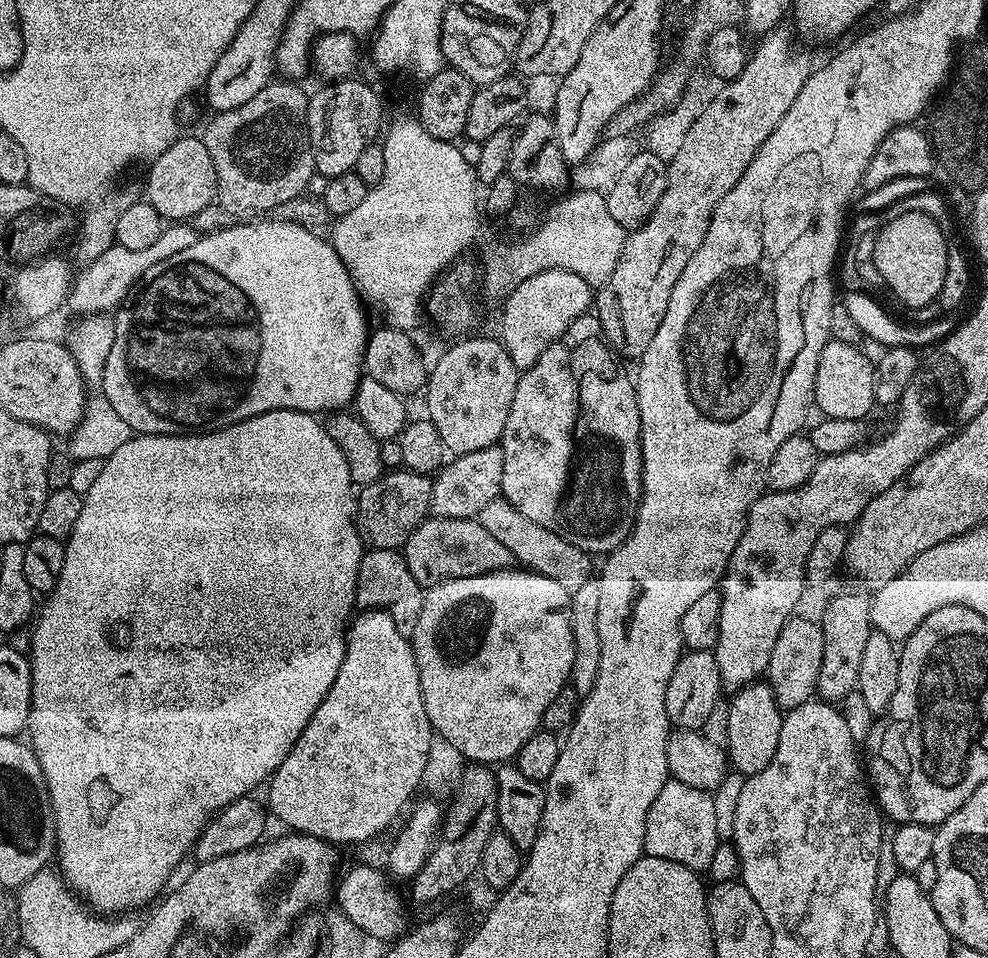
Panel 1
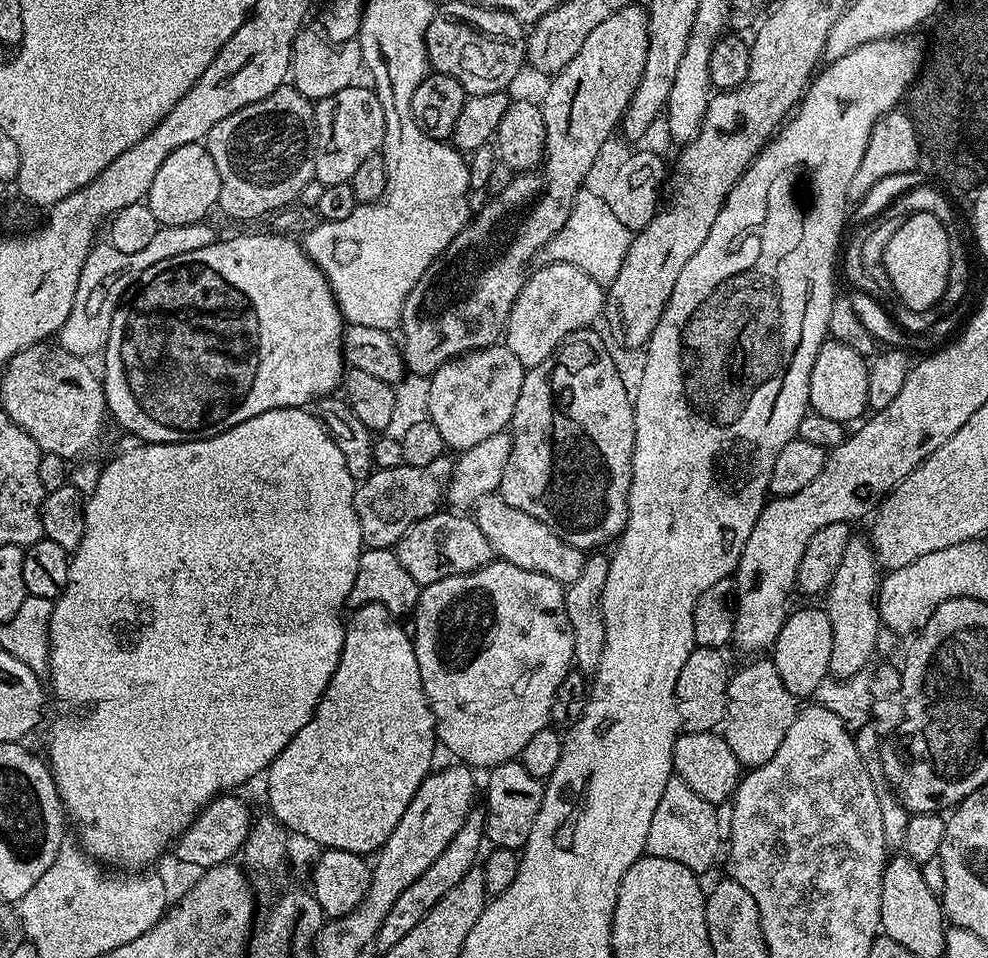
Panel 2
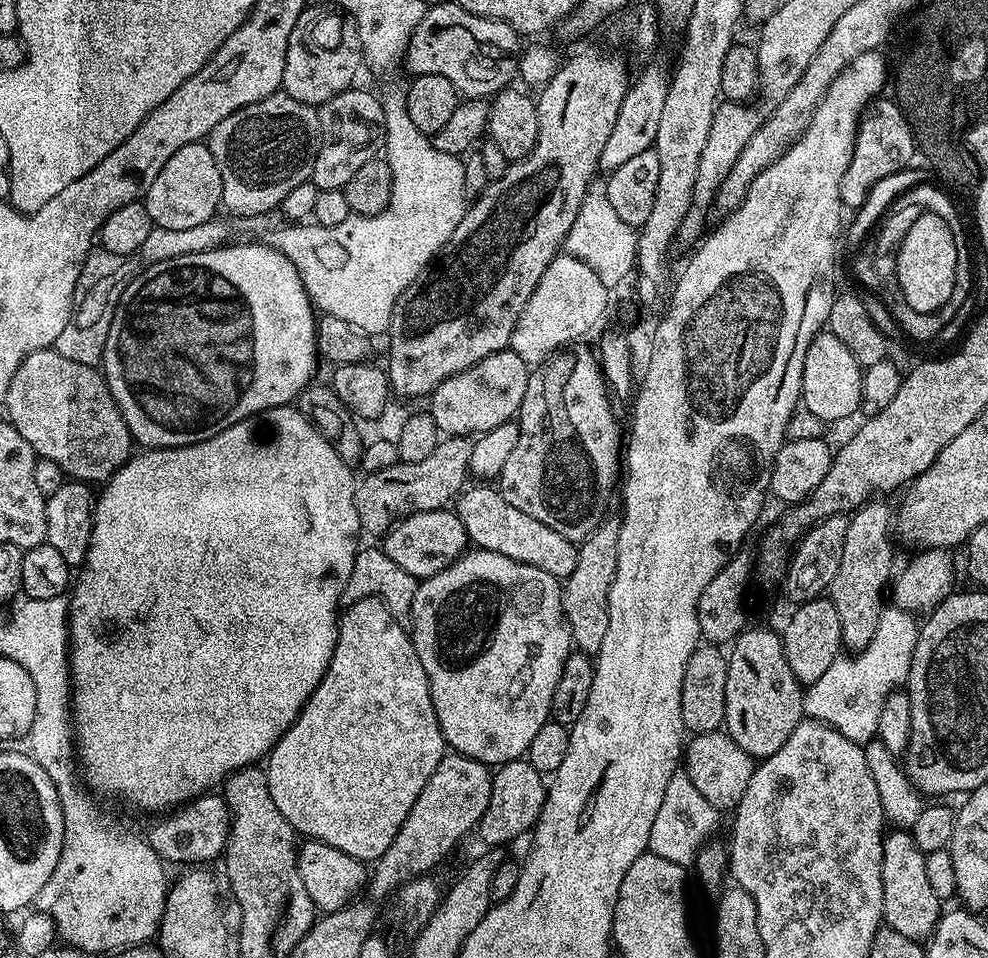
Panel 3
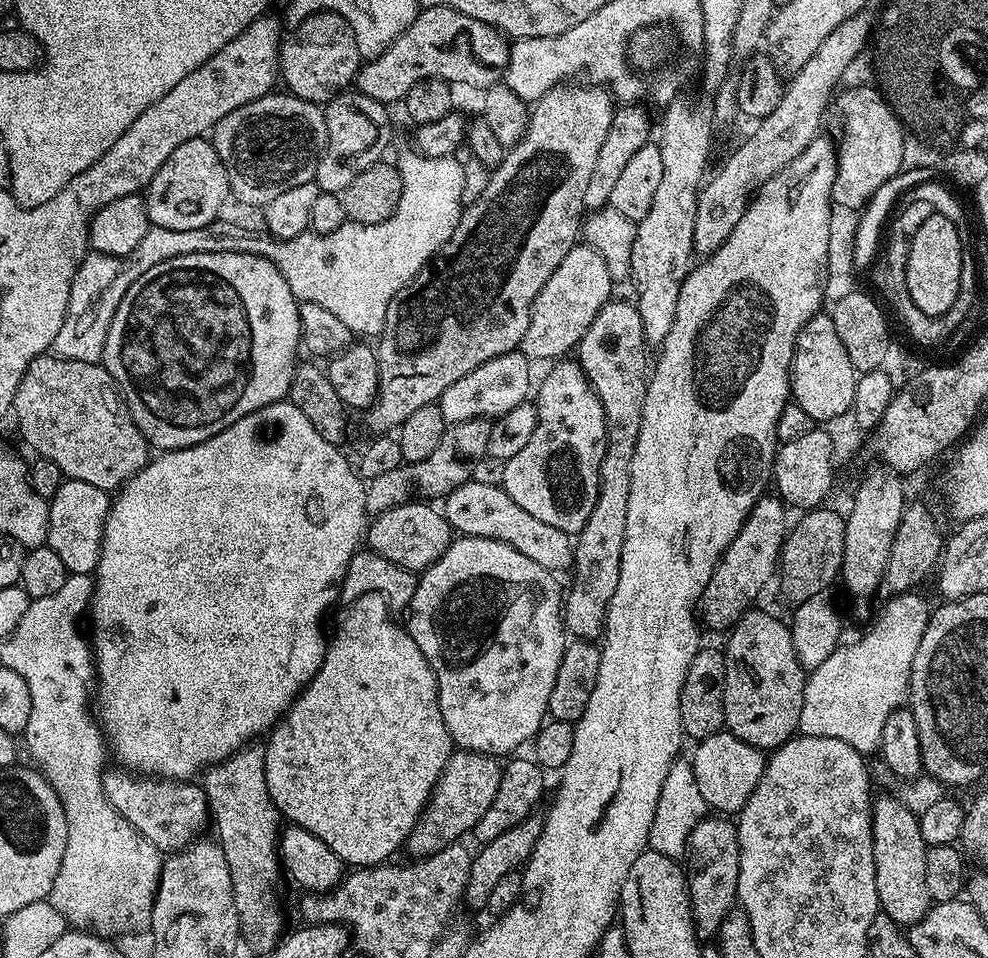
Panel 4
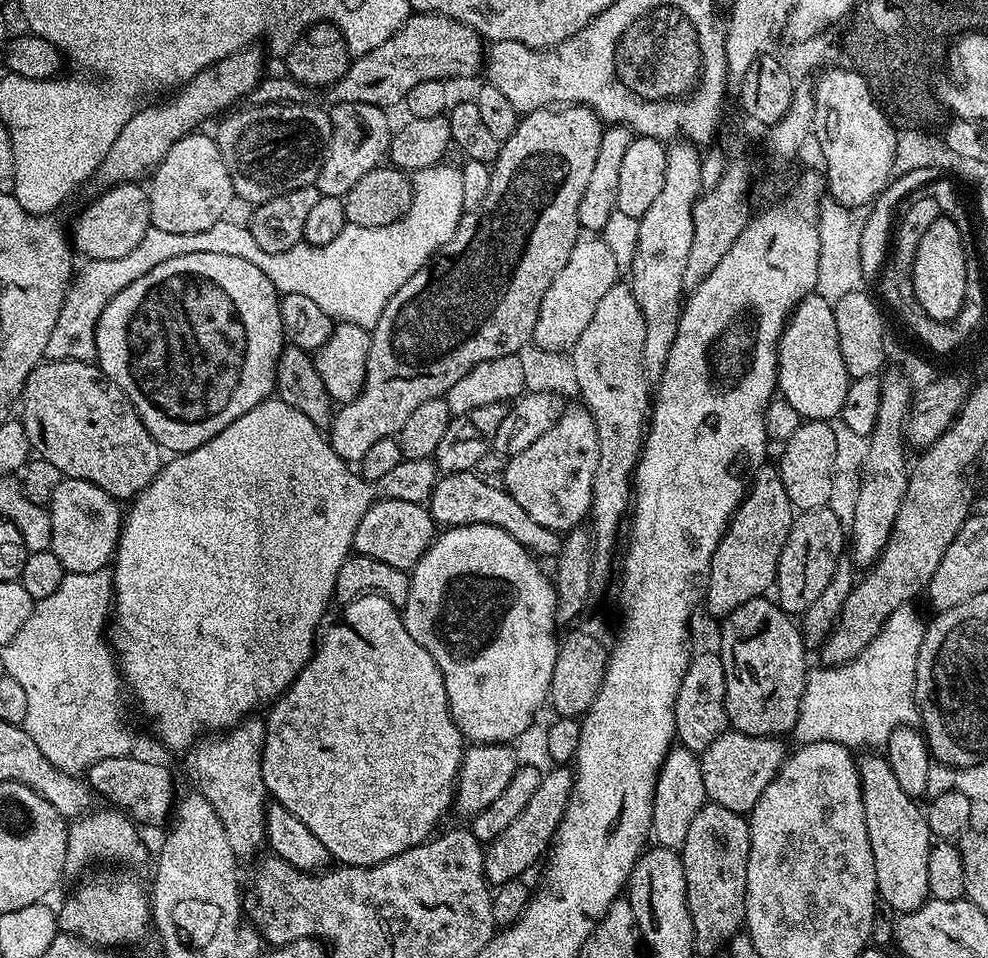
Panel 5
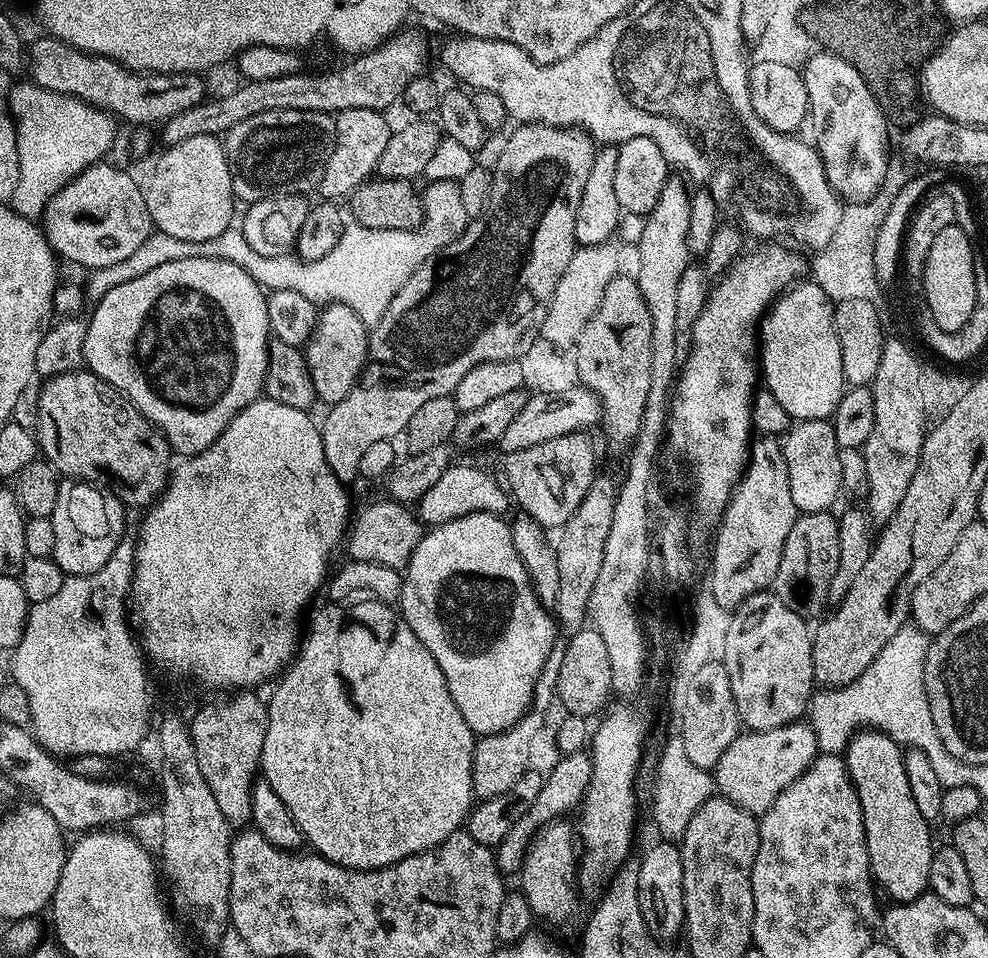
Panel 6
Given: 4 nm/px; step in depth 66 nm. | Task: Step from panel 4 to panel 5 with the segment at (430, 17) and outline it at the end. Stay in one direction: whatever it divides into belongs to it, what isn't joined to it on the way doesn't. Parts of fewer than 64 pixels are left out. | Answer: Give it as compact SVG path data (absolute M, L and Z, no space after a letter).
M417 12L382 46L351 61L342 78L326 88L329 105L342 102L366 102L385 110L391 104L407 101L410 90L423 80L472 76L486 64L486 44L470 26L436 12Z

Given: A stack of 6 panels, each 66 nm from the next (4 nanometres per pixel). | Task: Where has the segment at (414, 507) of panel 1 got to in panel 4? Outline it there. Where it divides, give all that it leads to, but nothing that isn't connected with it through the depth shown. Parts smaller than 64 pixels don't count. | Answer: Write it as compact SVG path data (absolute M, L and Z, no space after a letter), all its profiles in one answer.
M467 420L457 424L447 425L438 447L431 452L430 458L422 458L417 464L403 463L398 470L389 470L378 478L367 481L364 489L364 506L369 513L385 512L399 504L409 503L415 492L421 492L421 497L437 496L443 498L451 494L460 484L473 479L477 475L476 463L488 456L488 443L492 420Z

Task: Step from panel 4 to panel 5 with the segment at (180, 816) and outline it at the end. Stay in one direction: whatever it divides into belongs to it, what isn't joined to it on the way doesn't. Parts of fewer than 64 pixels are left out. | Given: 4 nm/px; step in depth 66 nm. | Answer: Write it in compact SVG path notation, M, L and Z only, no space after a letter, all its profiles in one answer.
M129 754L122 758L102 758L102 762L94 762L86 773L86 783L97 797L105 796L113 800L119 811L127 814L137 825L160 824L164 819L167 821L174 812L174 801L177 799L178 791L172 785L172 772L164 764L155 764L152 760L139 760L136 754Z

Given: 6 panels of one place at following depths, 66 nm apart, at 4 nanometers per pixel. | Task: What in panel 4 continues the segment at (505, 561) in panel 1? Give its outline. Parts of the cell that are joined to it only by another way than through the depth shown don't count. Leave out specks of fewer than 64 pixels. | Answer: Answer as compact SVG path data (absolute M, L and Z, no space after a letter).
M409 502L399 504L385 512L375 513L371 517L370 523L366 528L366 544L371 551L382 554L382 558L390 558L398 566L414 573L421 573L452 545L454 530L444 519L443 511L439 507L431 508L431 503L420 502L416 504Z

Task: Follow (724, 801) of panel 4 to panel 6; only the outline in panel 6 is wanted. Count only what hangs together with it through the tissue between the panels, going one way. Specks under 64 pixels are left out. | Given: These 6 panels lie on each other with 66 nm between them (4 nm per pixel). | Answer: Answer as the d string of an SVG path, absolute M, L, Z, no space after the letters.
M807 722L778 726L774 730L741 731L740 735L734 738L734 742L730 742L730 746L726 746L726 754L722 754L722 758L718 758L714 769L715 791L730 802L734 802L734 806L742 806L742 810L759 818L764 815L766 810L770 810L774 798L778 798L778 794L782 794L782 790L786 790L786 786L790 786L790 782L794 782L794 778L801 776L816 761L817 755L814 730Z

